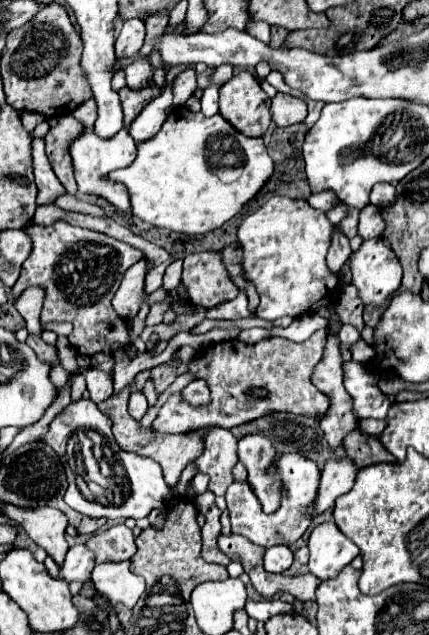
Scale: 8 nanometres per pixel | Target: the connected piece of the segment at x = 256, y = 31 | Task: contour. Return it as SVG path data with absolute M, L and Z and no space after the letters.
M249 18L249 22L247 22L247 32L249 32L253 38L257 38L257 40L261 40L261 42L265 42L265 44L269 46L269 42L271 42L271 38L269 38L269 24L265 24L265 22L253 22L253 20Z

